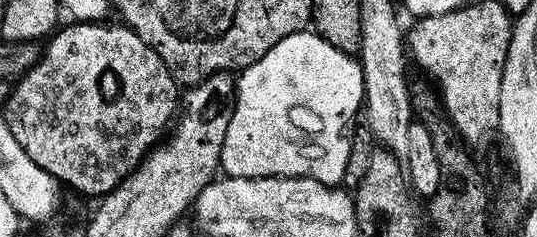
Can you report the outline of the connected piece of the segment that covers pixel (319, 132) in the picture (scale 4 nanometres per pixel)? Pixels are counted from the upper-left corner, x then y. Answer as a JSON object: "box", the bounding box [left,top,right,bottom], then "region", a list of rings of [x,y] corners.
{"box":[221,29,364,185],"region":[[[308,29],[298,31],[275,45],[256,63],[244,67],[237,79],[235,97],[231,108],[231,120],[225,133],[225,145],[221,149],[221,167],[230,177],[305,177],[318,183],[328,185],[342,184],[343,174],[345,173],[345,161],[349,161],[349,149],[351,148],[351,133],[353,124],[364,106],[363,101],[363,67],[354,54],[347,54],[339,48],[334,48],[329,41],[325,41],[322,36]]]}

